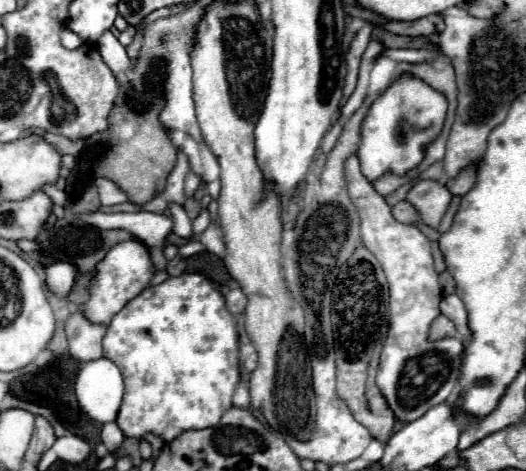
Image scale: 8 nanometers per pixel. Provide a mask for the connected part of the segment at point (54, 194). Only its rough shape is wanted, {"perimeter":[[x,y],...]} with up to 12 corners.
{"perimeter":[[54,184],[42,186],[52,202],[64,206],[68,202],[66,194]]}

